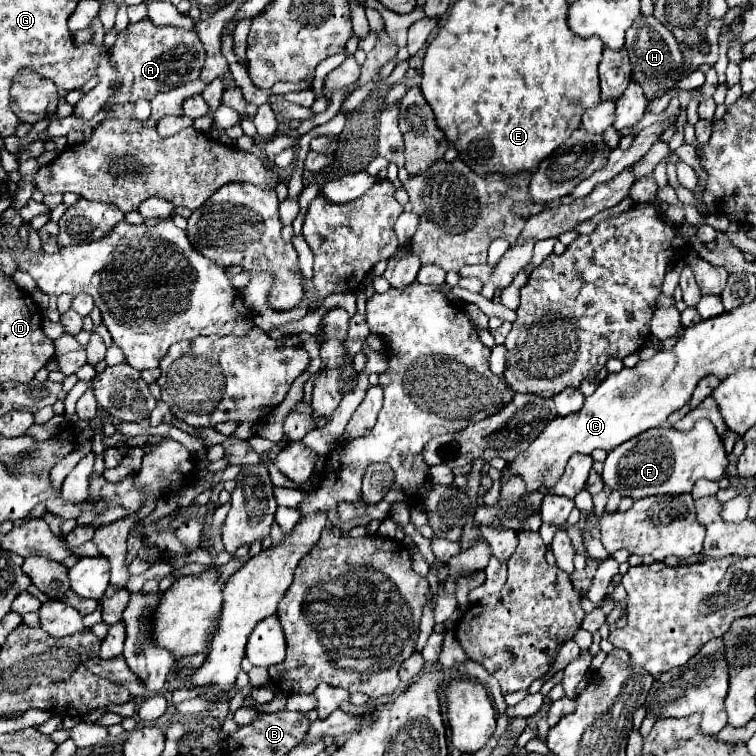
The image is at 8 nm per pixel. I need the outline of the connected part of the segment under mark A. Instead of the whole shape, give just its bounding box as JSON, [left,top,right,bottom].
[109,18,205,104]

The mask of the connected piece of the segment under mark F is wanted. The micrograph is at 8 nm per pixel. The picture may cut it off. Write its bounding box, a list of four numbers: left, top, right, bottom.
[603,420,727,498]

